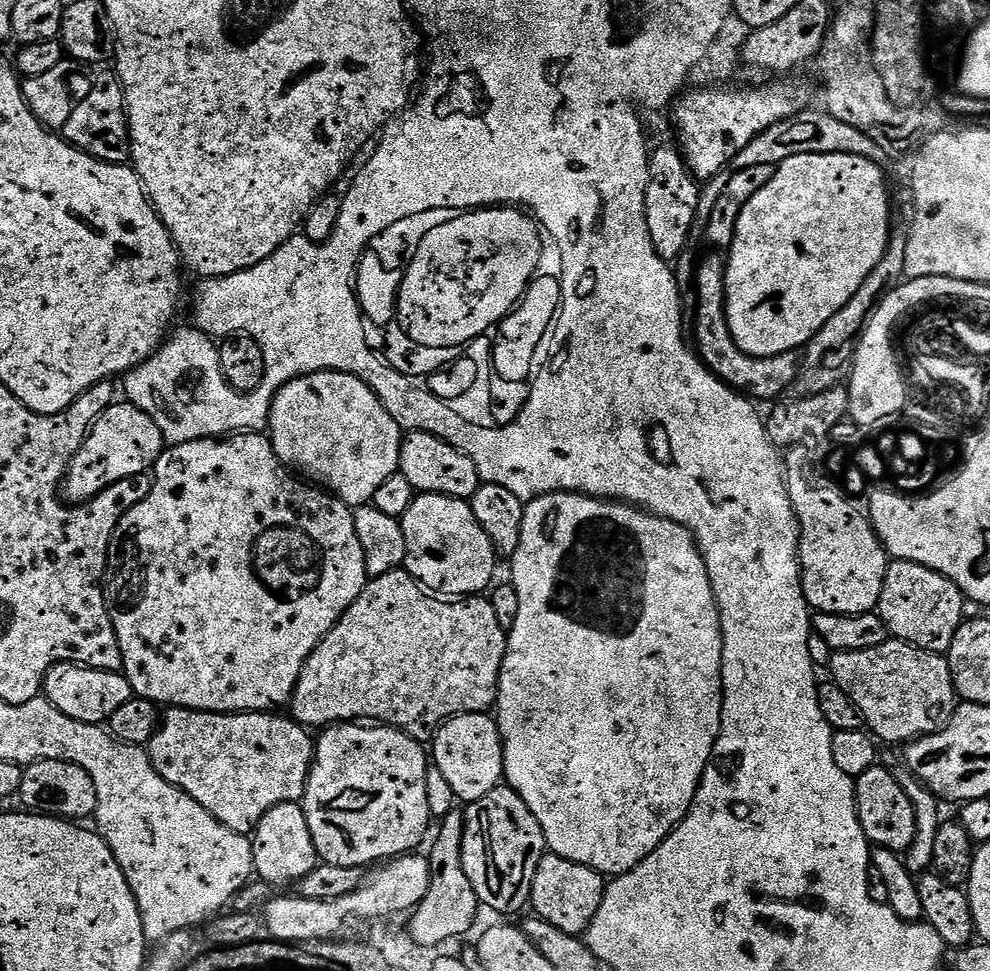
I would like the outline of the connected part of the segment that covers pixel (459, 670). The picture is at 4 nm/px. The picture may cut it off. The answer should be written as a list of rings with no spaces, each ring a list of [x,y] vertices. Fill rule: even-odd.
[[[397,570],[390,574],[373,576],[368,585],[358,594],[358,598],[342,614],[340,621],[329,630],[318,642],[318,646],[310,654],[306,666],[302,666],[302,674],[296,683],[296,689],[290,701],[291,719],[303,724],[312,730],[320,730],[325,726],[343,724],[345,722],[379,722],[384,726],[399,728],[407,736],[415,740],[427,741],[444,721],[452,716],[461,716],[464,712],[488,712],[496,703],[496,687],[500,681],[500,671],[504,655],[508,649],[508,632],[498,622],[494,615],[494,606],[491,599],[477,594],[467,598],[437,598],[429,594],[421,585],[417,584],[406,570]]]

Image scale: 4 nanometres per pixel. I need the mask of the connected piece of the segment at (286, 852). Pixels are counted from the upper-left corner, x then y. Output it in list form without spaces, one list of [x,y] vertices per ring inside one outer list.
[[[299,803],[274,806],[266,814],[266,818],[258,822],[250,839],[253,846],[255,875],[265,885],[294,886],[299,880],[306,878],[306,874],[310,874],[310,870],[314,870],[317,866],[318,857],[314,838],[308,829],[304,809]]]

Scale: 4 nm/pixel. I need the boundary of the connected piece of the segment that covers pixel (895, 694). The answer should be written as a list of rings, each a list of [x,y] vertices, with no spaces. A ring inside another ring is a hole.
[[[889,638],[866,650],[835,653],[830,671],[831,679],[862,710],[867,731],[880,742],[904,746],[920,736],[940,732],[958,707],[947,659],[904,640]]]

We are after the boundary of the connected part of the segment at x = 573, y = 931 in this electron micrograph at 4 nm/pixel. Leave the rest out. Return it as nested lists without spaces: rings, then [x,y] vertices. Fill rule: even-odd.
[[[548,852],[542,862],[538,862],[538,870],[534,874],[530,908],[535,915],[550,922],[550,926],[558,926],[558,930],[571,936],[583,937],[590,922],[594,922],[594,914],[598,914],[598,906],[602,906],[605,887],[605,877],[590,866],[582,866]]]

